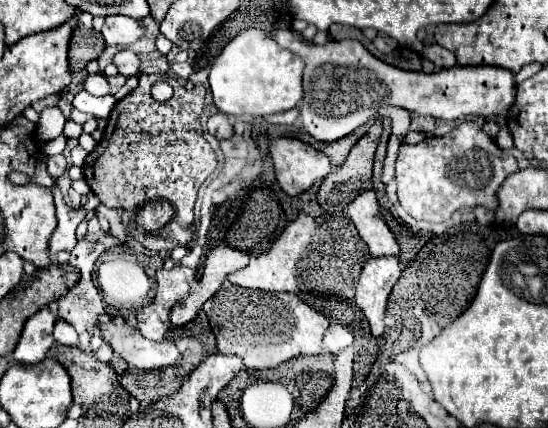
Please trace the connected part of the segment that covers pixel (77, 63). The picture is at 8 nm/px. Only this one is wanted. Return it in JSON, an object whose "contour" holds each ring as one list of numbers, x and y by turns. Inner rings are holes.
{"contour":[[79,24,73,38,71,38,71,54,69,54,71,70,73,72,83,70,87,66,87,62,97,60,103,50,105,50,103,34]]}

